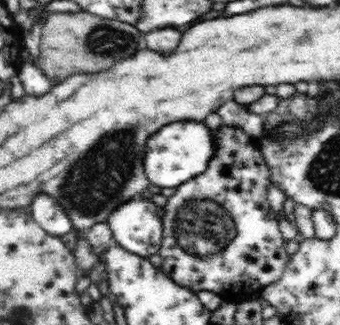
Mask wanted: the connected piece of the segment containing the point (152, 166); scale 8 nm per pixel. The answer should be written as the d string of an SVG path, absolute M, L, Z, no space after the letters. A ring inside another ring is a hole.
M202 121L176 122L160 128L150 136L146 144L144 172L150 184L160 188L176 188L188 182L194 176L202 174L213 159L216 151L216 136L211 128L206 128Z

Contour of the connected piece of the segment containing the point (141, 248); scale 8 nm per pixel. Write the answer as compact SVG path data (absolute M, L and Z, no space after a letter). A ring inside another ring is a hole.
M135 197L112 211L107 220L116 246L148 259L159 254L163 239L164 206Z

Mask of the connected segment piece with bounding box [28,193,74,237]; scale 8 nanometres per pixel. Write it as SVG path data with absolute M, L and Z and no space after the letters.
M38 193L33 198L28 212L52 236L61 237L74 229L70 217L48 193Z

